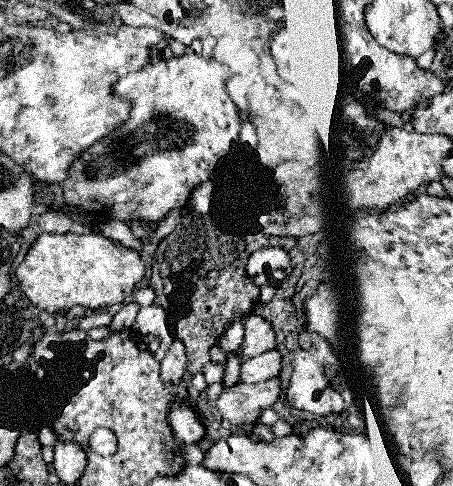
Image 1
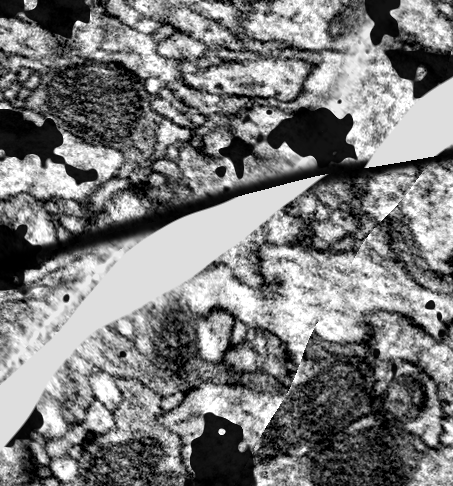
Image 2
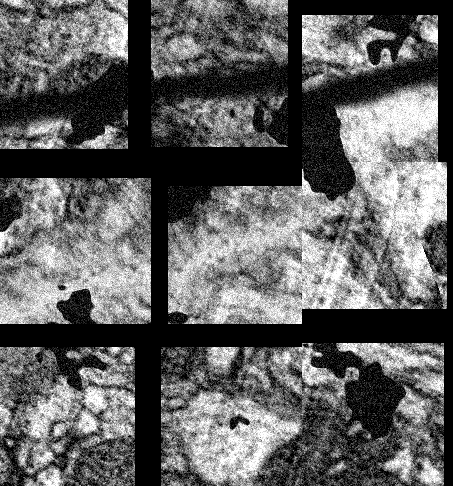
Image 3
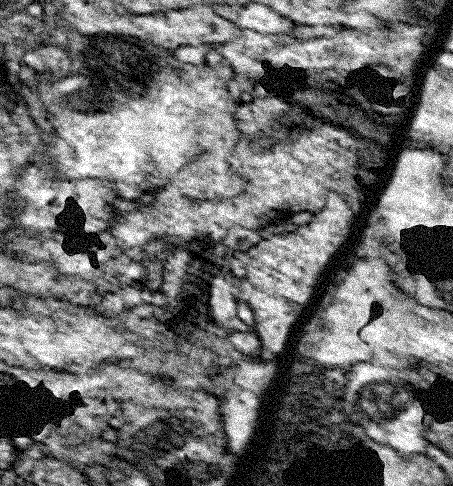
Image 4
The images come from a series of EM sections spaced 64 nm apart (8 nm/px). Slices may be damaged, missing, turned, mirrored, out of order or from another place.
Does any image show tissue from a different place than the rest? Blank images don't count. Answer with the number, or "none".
1

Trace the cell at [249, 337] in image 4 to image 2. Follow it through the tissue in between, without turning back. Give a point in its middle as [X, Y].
[244, 358]

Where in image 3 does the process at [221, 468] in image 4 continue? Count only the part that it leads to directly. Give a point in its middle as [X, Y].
[118, 466]

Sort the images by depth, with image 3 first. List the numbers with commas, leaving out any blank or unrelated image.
3, 2, 4

